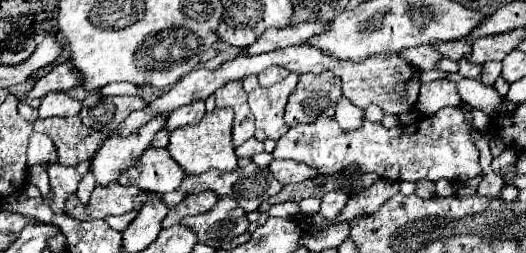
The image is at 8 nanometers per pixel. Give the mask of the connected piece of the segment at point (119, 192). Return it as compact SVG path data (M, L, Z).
M113 184L113 188L95 188L87 206L77 204L77 196L71 196L65 204L65 214L77 220L104 219L123 214L140 205L140 193L140 188L120 184Z

